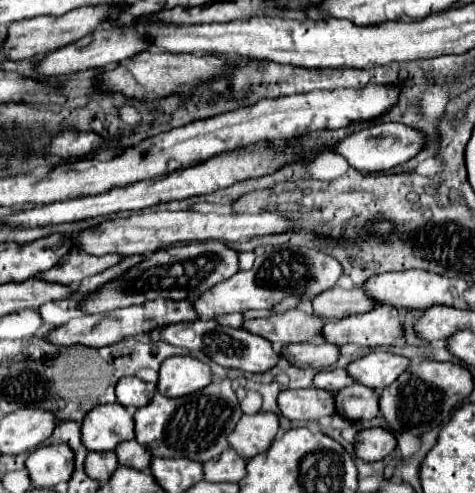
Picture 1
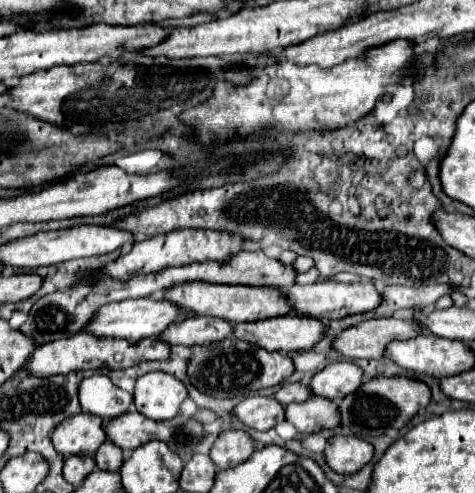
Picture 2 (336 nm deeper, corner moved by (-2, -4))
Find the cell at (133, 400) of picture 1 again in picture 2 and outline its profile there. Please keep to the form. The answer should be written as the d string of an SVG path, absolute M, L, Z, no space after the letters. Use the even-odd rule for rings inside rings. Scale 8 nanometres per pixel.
M95 374L79 384L79 404L83 412L89 412L99 418L115 418L129 410L133 396L121 388L117 388L109 376ZM105 408L119 408L119 410L105 410Z

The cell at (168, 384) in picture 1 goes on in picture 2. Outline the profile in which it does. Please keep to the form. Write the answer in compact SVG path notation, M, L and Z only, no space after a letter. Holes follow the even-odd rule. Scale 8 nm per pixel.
M151 372L137 378L133 390L135 408L151 420L175 418L185 398L187 390L183 382L163 372Z

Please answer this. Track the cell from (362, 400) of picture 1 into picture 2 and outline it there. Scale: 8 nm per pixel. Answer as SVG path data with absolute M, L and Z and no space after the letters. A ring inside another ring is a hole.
M313 396L301 404L289 404L285 408L285 420L291 422L301 434L315 434L325 428L339 426L339 410L331 400Z

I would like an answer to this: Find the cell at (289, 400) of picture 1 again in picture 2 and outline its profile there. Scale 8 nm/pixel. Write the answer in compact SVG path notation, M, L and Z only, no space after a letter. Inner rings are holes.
M247 396L233 408L233 416L239 418L239 422L247 428L263 432L275 428L277 422L285 420L285 408L273 398Z

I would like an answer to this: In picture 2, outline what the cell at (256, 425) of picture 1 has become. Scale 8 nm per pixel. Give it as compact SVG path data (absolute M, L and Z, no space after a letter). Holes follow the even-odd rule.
M223 430L213 448L211 460L215 462L217 470L227 470L235 464L245 462L253 454L253 440L247 436L245 430Z

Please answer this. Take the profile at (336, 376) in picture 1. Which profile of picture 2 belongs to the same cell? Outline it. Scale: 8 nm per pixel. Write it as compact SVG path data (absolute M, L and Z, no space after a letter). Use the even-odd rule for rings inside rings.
M285 384L275 392L275 400L279 400L279 404L287 406L291 402L305 402L311 396L311 390L303 384Z

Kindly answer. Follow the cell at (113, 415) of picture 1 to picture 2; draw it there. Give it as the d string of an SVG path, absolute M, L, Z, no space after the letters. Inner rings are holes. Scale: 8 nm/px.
M87 412L69 416L51 432L51 442L61 456L95 456L97 448L105 442L101 418Z

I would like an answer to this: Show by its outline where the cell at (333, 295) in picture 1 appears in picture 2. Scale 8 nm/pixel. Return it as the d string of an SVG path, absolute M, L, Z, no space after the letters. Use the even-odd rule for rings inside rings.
M195 280L195 282L175 284L167 290L163 290L161 298L191 312L191 314L223 318L223 320L229 320L233 324L293 314L291 304L287 304L285 296L281 296L279 290L275 292L273 288L257 288L257 286L227 286L227 284L213 284L213 282Z

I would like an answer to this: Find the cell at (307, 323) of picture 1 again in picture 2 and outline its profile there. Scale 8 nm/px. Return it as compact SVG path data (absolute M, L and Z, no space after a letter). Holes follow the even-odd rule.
M191 316L185 318L179 324L171 324L159 334L159 340L167 342L169 346L183 344L211 344L217 340L225 340L233 336L233 326L227 320L221 318L209 318L209 316Z

